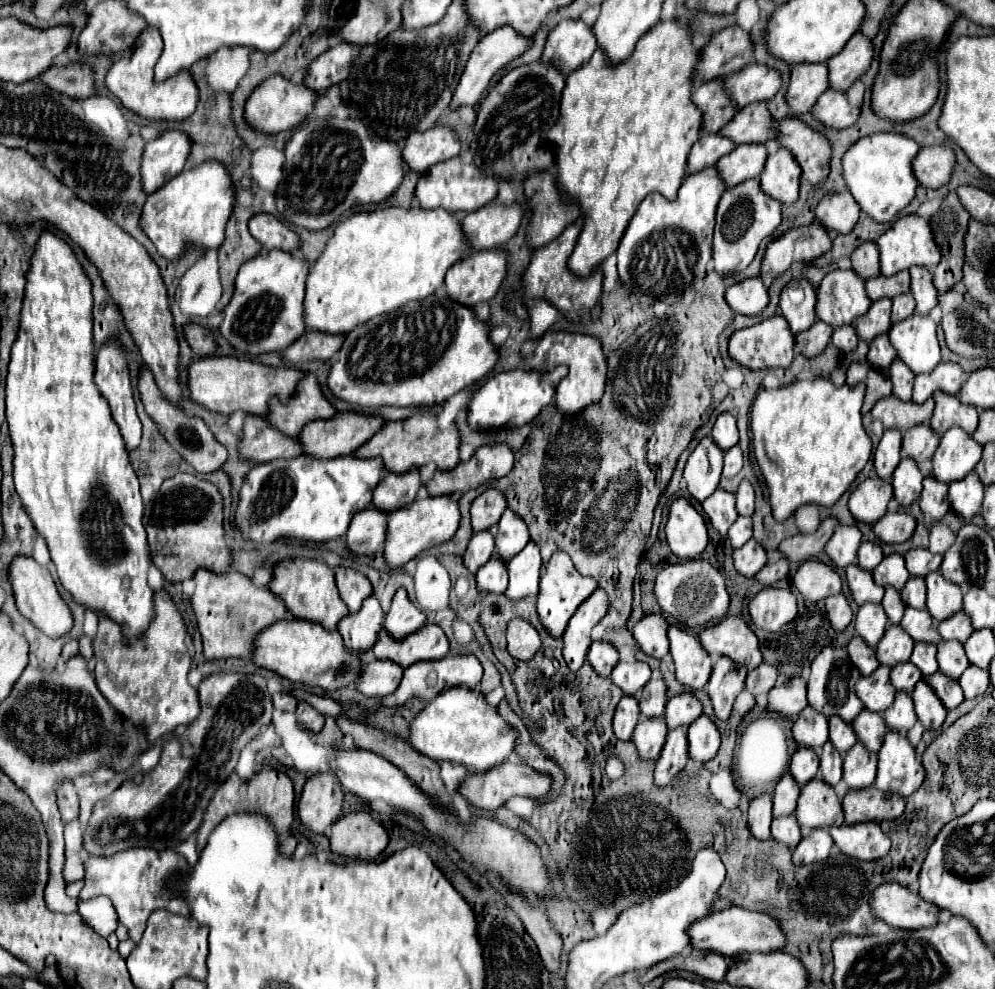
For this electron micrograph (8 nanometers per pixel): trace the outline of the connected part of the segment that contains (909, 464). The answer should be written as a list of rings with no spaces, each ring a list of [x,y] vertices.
[[[907,456],[901,458],[899,466],[893,472],[891,486],[893,486],[893,498],[901,506],[909,506],[915,500],[919,500],[921,488],[923,488],[923,474],[917,462],[913,462],[913,458],[907,458]]]

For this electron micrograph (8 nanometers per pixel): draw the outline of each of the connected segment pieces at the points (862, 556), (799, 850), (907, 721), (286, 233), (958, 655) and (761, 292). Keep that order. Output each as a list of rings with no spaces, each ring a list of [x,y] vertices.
[[[863,542],[863,544],[859,546],[859,552],[857,552],[857,566],[861,566],[863,570],[871,572],[881,560],[883,560],[883,552],[881,552],[879,544]]]
[[[813,828],[807,836],[801,838],[797,848],[793,850],[793,862],[797,866],[807,866],[813,862],[823,862],[829,856],[833,840],[825,828]]]
[[[897,692],[895,702],[889,706],[889,710],[883,712],[883,720],[889,730],[901,730],[901,732],[911,730],[913,724],[917,722],[911,696],[905,692]]]
[[[255,214],[249,220],[249,232],[265,250],[283,250],[283,252],[297,252],[299,236],[283,226],[273,214]]]
[[[941,642],[937,646],[937,664],[943,674],[957,680],[963,674],[963,670],[969,666],[963,644],[961,642]]]
[[[757,276],[757,278],[747,278],[733,284],[725,292],[725,300],[733,312],[743,316],[755,316],[763,312],[765,306],[769,304],[769,294],[761,278]]]

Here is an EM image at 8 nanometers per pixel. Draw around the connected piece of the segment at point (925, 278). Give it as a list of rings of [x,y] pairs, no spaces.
[[[913,266],[911,270],[911,294],[915,298],[915,312],[929,314],[937,306],[937,290],[933,286],[933,276],[927,268]]]

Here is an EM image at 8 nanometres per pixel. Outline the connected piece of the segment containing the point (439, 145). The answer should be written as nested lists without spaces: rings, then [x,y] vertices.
[[[433,126],[427,132],[413,132],[401,150],[403,162],[409,170],[425,172],[437,162],[445,162],[457,156],[461,150],[461,142],[457,132],[449,126]]]

